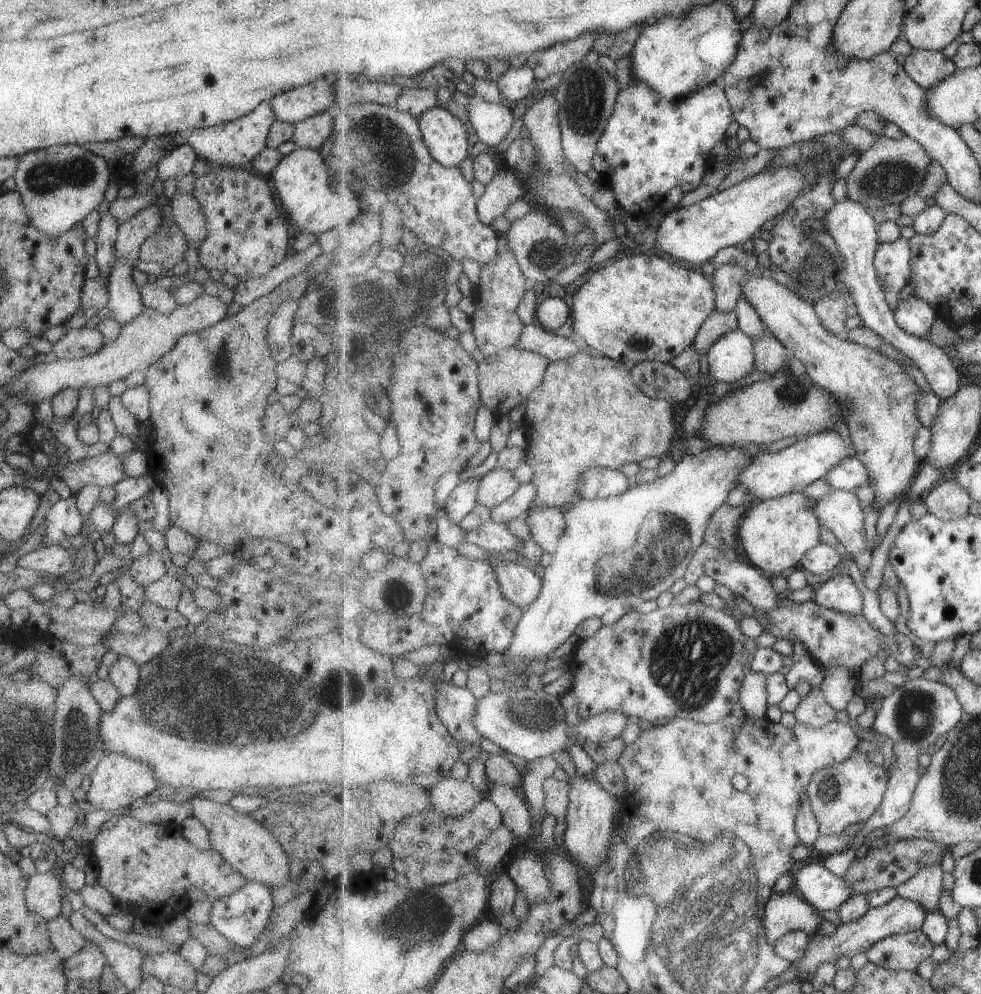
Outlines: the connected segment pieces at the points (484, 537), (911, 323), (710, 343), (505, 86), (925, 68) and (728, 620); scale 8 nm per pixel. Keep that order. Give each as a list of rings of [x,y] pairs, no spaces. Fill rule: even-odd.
[[[493,519],[468,532],[468,543],[486,548],[487,550],[506,554],[516,551],[524,541],[514,534],[511,525],[495,522]]]
[[[914,295],[903,300],[895,316],[903,330],[924,339],[928,339],[939,318],[939,314],[932,308],[932,304],[928,304],[922,298],[916,298]]]
[[[716,309],[712,312],[712,316],[704,324],[700,334],[696,340],[695,347],[700,356],[712,352],[712,348],[730,332],[740,329],[740,320],[736,311],[720,312]]]
[[[524,65],[521,68],[512,68],[499,81],[500,90],[512,105],[529,99],[534,95],[536,72],[534,68]]]
[[[915,50],[907,56],[905,67],[912,79],[916,80],[927,92],[940,86],[946,78],[958,72],[954,60],[950,60],[944,52],[934,50]]]
[[[692,602],[688,605],[673,603],[668,608],[658,608],[651,614],[642,614],[637,610],[631,610],[615,624],[603,626],[594,636],[581,643],[580,648],[575,652],[576,662],[578,662],[578,672],[576,672],[576,686],[570,690],[570,693],[563,697],[564,706],[568,710],[568,720],[572,725],[580,725],[584,720],[590,720],[598,714],[604,712],[622,712],[628,716],[634,716],[641,721],[644,726],[651,723],[665,723],[674,719],[696,720],[702,723],[721,722],[732,715],[734,706],[741,702],[744,682],[747,678],[747,672],[750,668],[747,661],[750,655],[750,646],[752,639],[744,632],[740,622],[734,618],[728,610],[718,610],[714,606],[706,606],[704,602]]]

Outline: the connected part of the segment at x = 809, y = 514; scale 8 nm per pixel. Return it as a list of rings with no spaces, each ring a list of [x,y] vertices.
[[[804,491],[766,502],[761,501],[747,513],[740,526],[739,542],[742,550],[747,553],[752,563],[770,578],[788,575],[802,565],[803,558],[811,549],[824,542],[824,526],[816,514],[816,506],[818,506],[818,499],[810,498]]]

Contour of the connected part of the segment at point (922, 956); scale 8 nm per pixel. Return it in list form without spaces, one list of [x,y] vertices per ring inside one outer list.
[[[924,930],[908,932],[907,934],[896,934],[878,942],[871,950],[868,950],[869,961],[878,966],[884,966],[890,970],[917,972],[924,960],[934,955],[937,945],[931,940]]]

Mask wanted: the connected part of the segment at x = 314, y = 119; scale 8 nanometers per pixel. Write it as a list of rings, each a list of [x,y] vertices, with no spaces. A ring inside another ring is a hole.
[[[325,111],[293,124],[297,148],[320,150],[334,129],[333,112]]]

